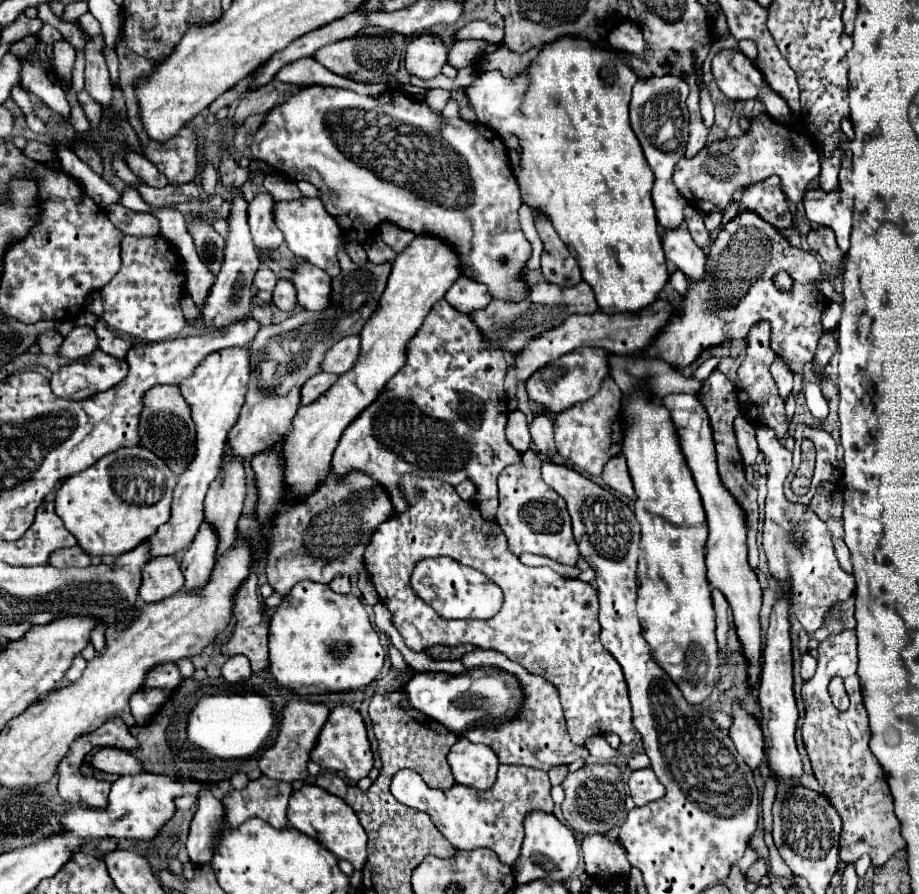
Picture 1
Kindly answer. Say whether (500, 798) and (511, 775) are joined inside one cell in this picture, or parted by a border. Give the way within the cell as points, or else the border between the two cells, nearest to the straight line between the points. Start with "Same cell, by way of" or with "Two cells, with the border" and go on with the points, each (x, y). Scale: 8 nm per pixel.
Same cell, by way of (502, 787)

